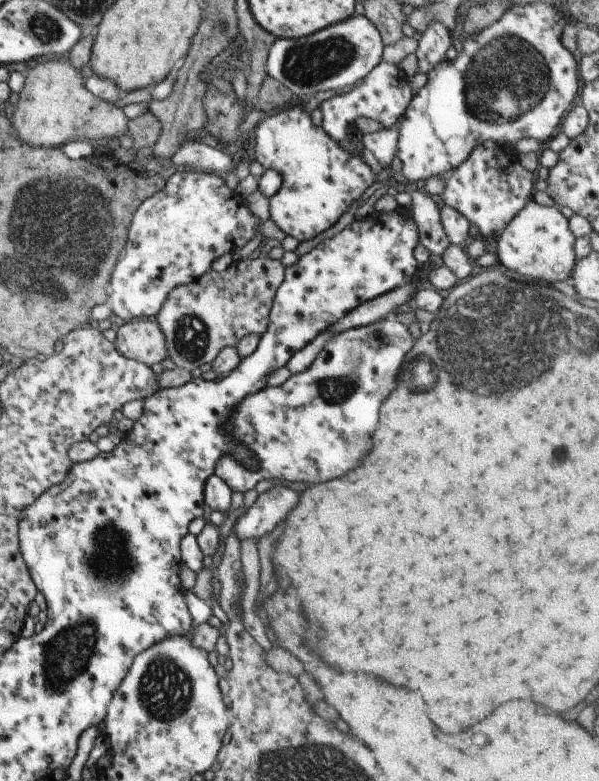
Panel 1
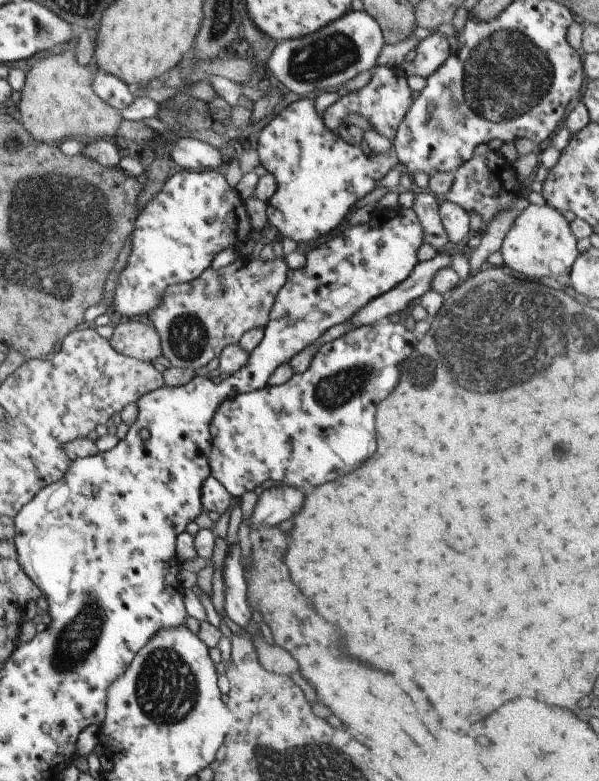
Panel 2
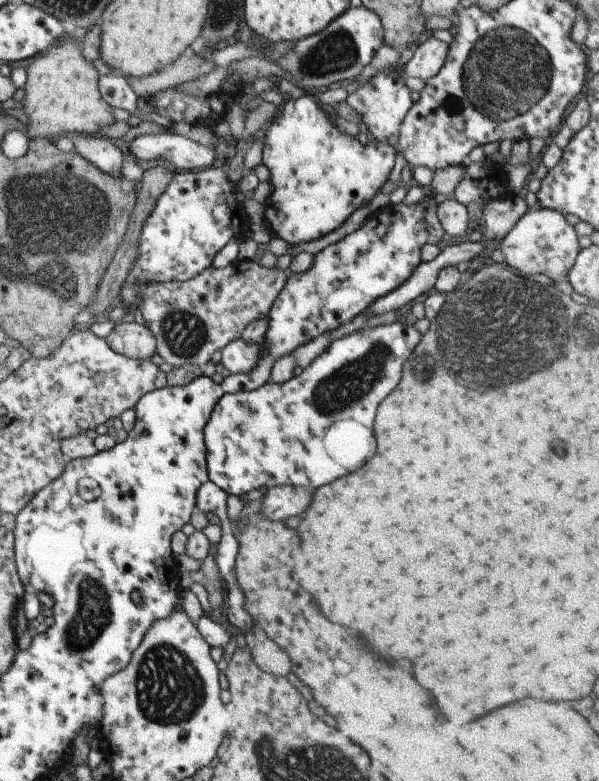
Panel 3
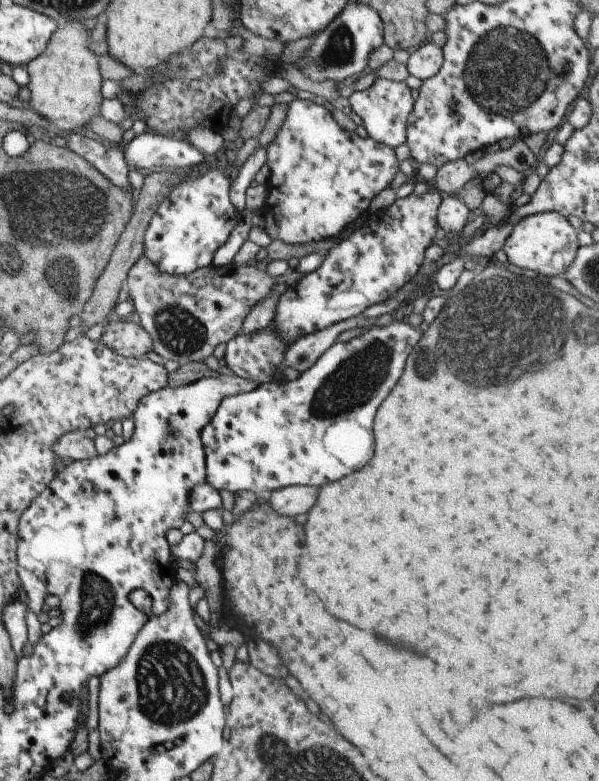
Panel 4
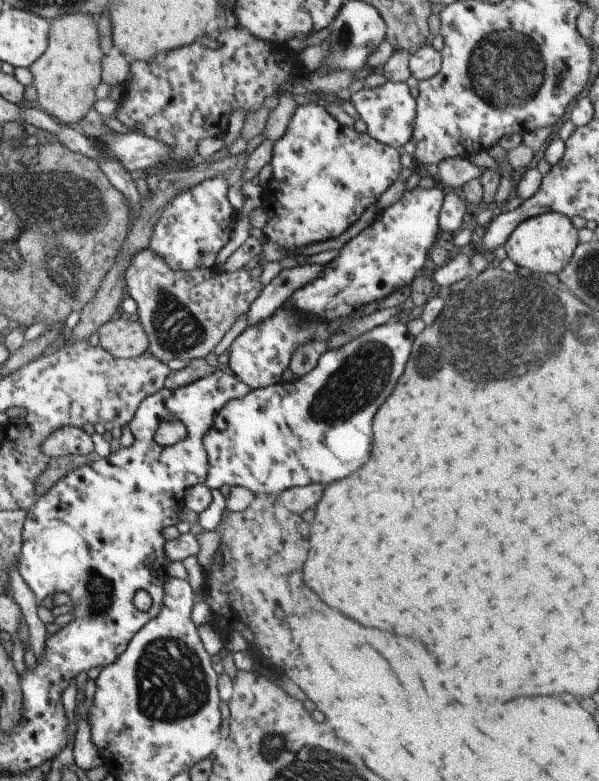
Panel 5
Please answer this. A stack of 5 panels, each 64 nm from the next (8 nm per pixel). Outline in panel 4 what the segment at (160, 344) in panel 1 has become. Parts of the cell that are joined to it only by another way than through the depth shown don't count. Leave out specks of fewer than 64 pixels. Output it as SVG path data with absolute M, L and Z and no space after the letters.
M111 318L104 325L99 340L117 356L139 358L151 351L151 338L141 325L121 318Z

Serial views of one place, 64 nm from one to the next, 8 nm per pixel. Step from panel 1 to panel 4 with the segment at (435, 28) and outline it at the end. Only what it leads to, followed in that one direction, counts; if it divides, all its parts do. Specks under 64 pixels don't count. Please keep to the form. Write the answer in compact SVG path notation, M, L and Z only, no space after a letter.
M426 41L420 47L410 51L406 68L409 75L415 76L415 78L422 81L437 74L441 64L441 47Z

